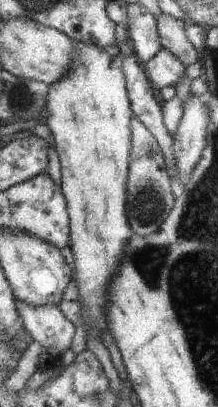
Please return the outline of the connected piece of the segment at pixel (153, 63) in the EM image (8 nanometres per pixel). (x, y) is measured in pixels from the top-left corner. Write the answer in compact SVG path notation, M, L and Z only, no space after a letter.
M167 48L160 49L160 52L143 64L143 67L157 91L166 86L176 86L185 77L186 72L181 59Z

